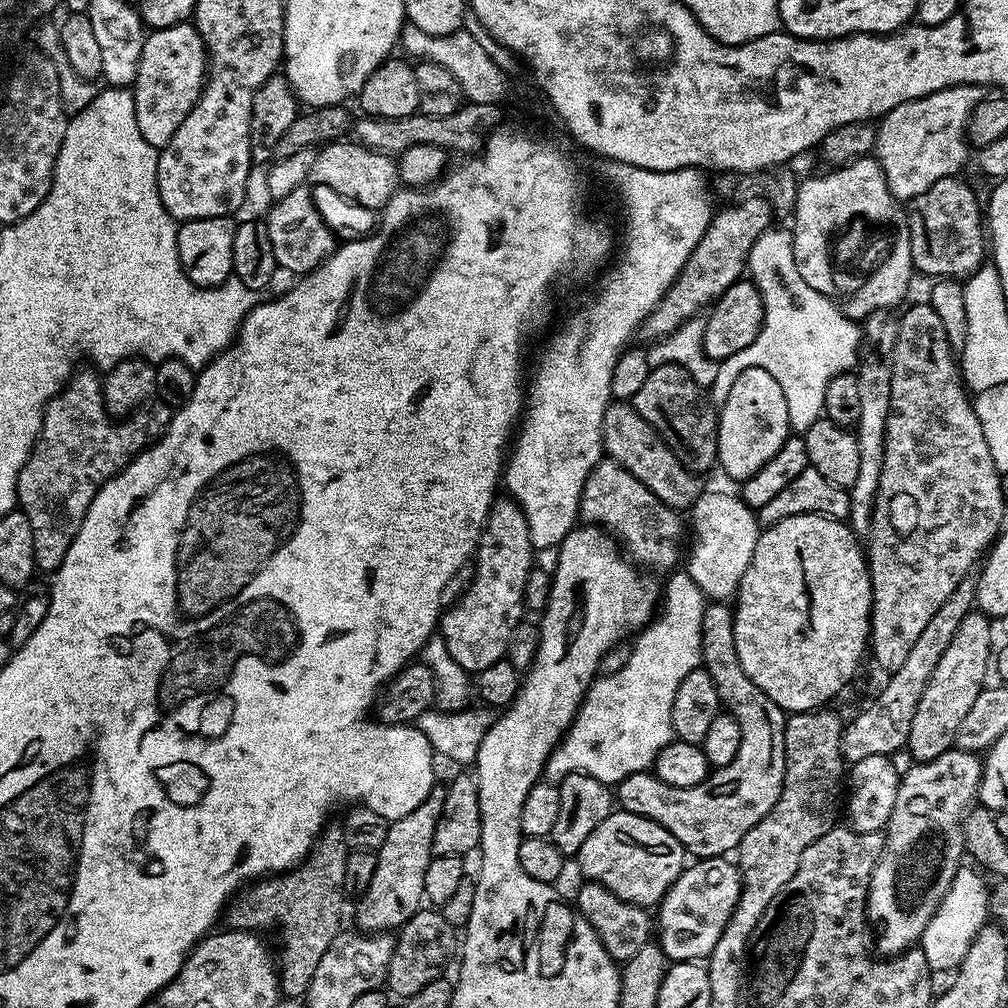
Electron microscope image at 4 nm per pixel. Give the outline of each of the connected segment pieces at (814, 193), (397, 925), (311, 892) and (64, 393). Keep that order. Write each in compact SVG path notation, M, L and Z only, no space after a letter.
M861 158L851 160L849 164L841 164L833 167L831 170L824 170L821 176L812 176L807 181L801 183L800 189L796 191L796 207L794 209L794 219L791 221L792 233L790 239L794 246L794 258L798 262L798 274L814 290L818 290L824 296L835 297L838 306L844 311L844 315L853 322L864 322L870 314L892 310L892 307L903 298L908 292L908 283L914 277L912 267L912 247L910 246L910 230L908 229L908 213L905 205L897 200L896 195L890 190L886 182L884 172L880 168L879 162L874 158Z
M433 786L430 794L426 794L426 798L422 798L422 802L418 802L414 810L410 810L410 814L389 823L386 842L382 842L380 851L376 853L374 878L355 901L355 927L359 931L388 934L399 930L415 912L421 911L425 903L426 866L430 866L434 855L432 843L442 806L446 806L446 787Z
M329 823L316 838L308 857L294 868L273 875L271 878L261 878L245 887L235 897L234 902L226 908L226 920L236 930L261 930L260 928L276 927L280 931L280 952L278 948L278 975L280 990L285 997L308 995L310 978L314 978L314 970L318 970L318 962L322 962L322 954L330 950L330 942L342 931L340 924L344 920L344 883L346 882L346 858L350 849L346 846L346 834L339 823Z
M73 371L63 390L44 407L40 436L16 483L18 508L30 518L34 558L41 573L55 573L82 526L82 518L86 518L86 510L90 510L90 502L94 502L94 494L132 457L164 435L174 411L171 404L149 402L127 418L113 418L104 405L101 377L95 371L80 371Z

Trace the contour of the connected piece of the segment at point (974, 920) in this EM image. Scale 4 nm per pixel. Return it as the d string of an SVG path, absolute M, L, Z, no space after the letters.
M961 866L956 871L956 877L946 898L920 935L918 947L926 954L926 962L931 966L933 973L951 973L959 968L966 958L966 952L970 950L972 939L976 937L978 930L982 930L984 925L989 923L990 888L989 885L984 885L985 877L975 867L972 868Z

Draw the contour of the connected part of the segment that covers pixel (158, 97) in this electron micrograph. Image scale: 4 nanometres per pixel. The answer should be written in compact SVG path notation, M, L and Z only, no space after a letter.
M185 22L169 28L149 31L144 38L142 58L138 62L138 74L134 85L136 117L142 138L158 150L164 147L174 130L182 126L182 118L198 102L208 70L208 50L198 34L195 23Z

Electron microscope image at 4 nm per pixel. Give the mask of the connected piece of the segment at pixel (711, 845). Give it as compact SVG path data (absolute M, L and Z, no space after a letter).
M728 602L705 603L702 614L703 668L714 678L723 711L733 716L742 730L742 743L730 766L715 769L698 786L675 788L666 786L651 771L635 772L615 785L614 800L623 811L638 814L650 822L658 822L684 847L685 853L696 858L727 857L739 849L742 838L778 802L786 774L786 713L765 694L742 670L738 662L738 646L734 642L736 614Z

